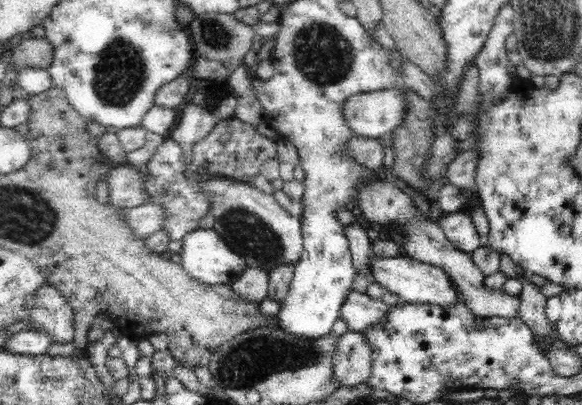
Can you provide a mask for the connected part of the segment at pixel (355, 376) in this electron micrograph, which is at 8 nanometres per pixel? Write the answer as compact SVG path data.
M348 330L343 335L337 337L337 345L333 351L333 371L338 385L351 389L359 383L365 383L370 378L371 346L369 340L361 332Z

